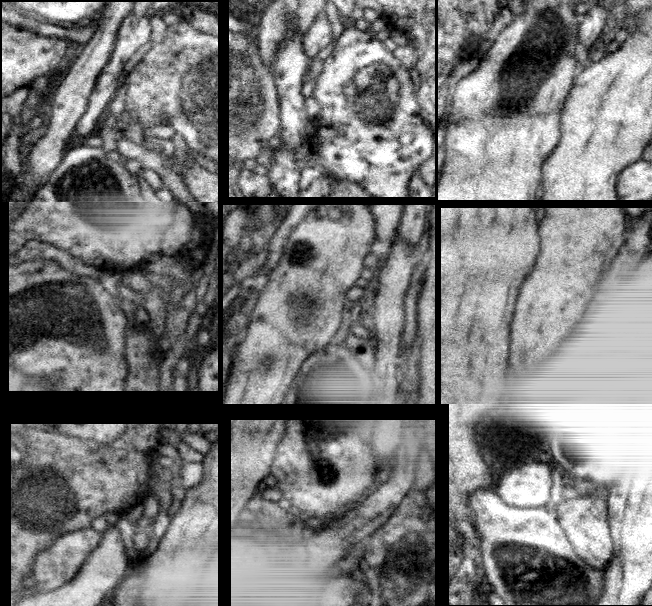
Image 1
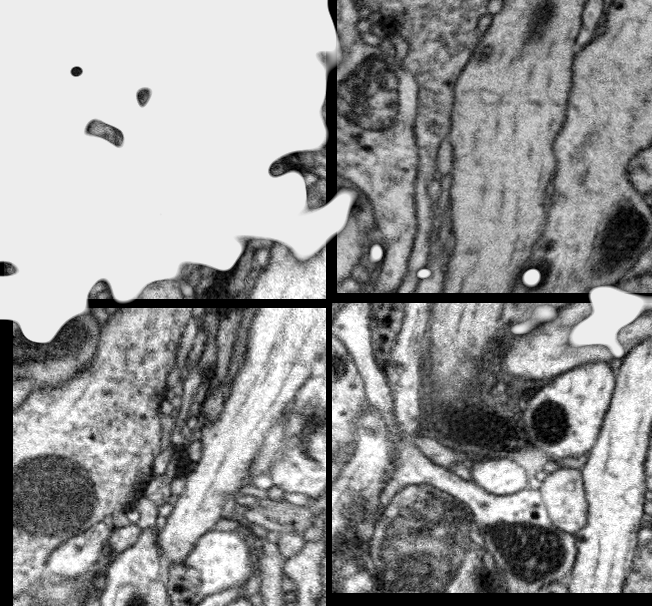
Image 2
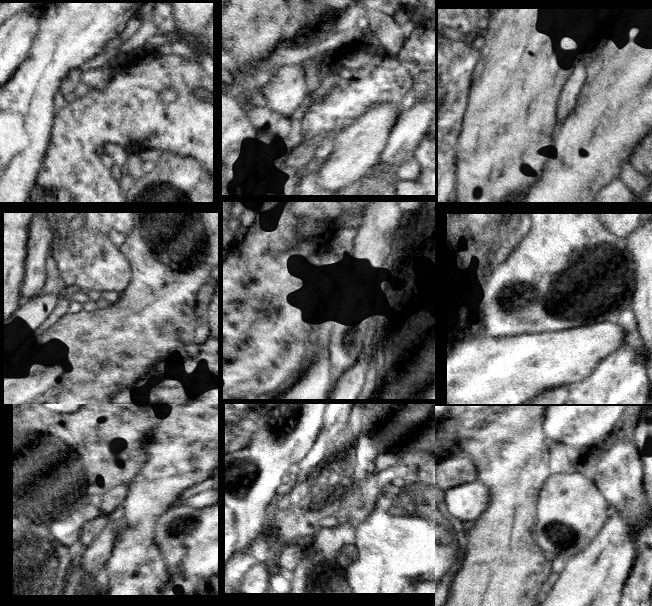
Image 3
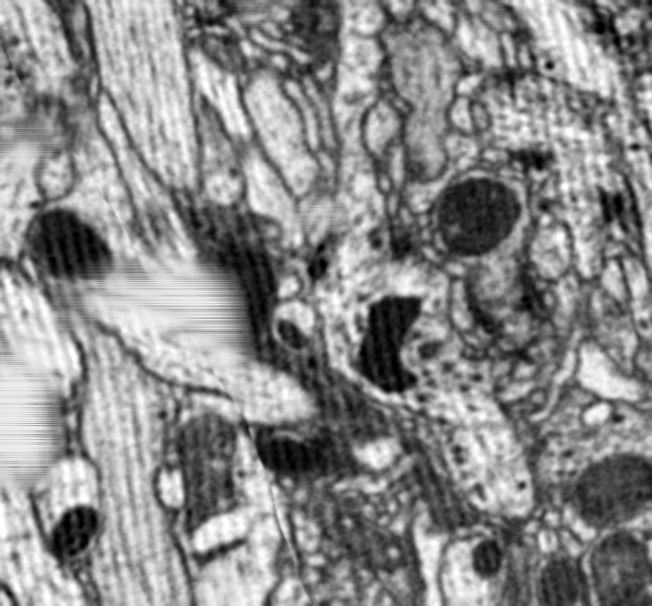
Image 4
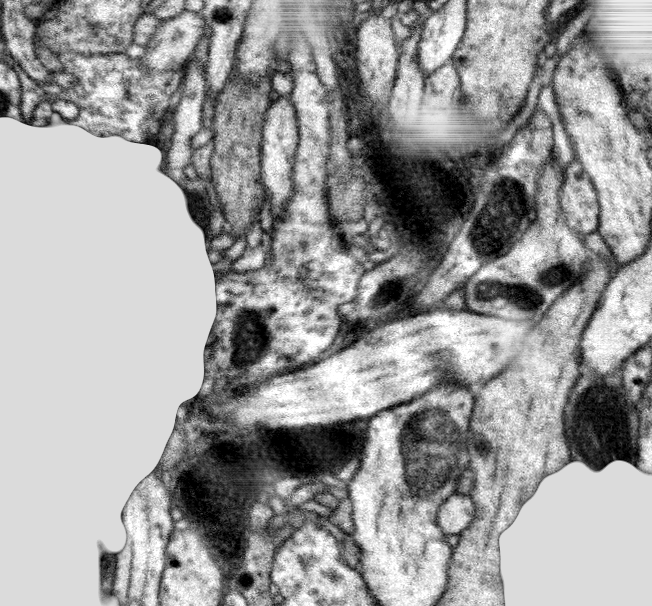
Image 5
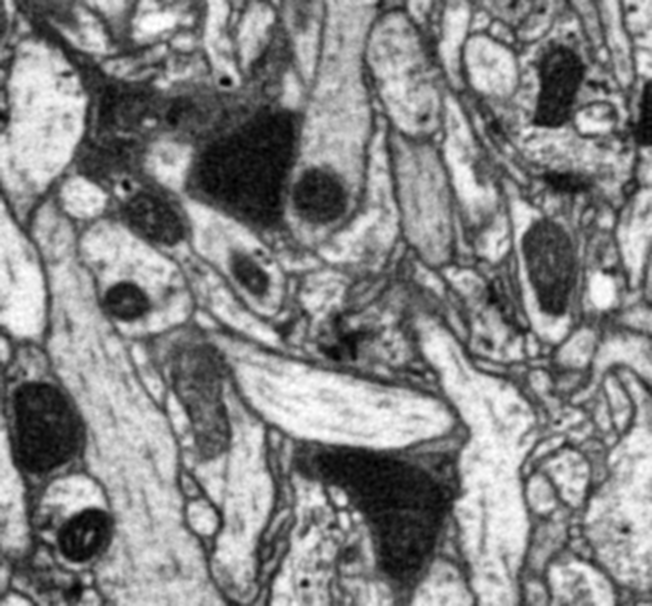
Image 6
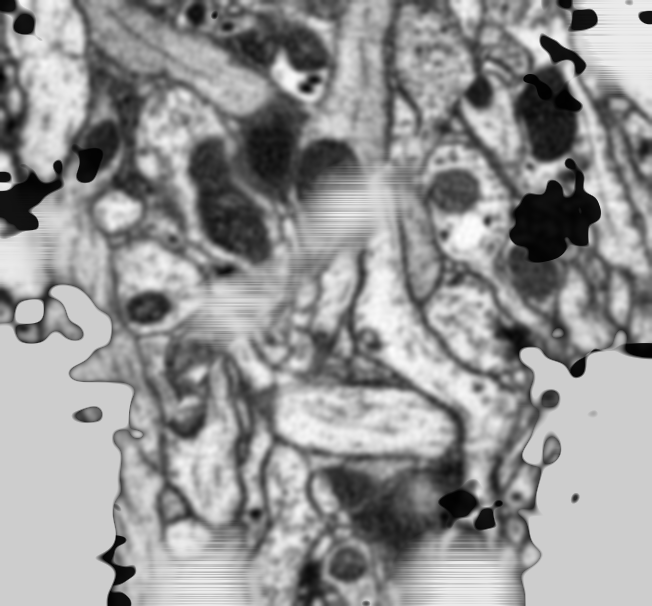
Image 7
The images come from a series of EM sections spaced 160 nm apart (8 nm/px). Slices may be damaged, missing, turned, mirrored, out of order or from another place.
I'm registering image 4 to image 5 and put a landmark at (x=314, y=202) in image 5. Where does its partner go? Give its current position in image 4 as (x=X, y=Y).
(x=346, y=210)

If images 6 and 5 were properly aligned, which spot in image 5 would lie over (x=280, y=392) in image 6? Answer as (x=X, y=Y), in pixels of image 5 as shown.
(x=362, y=379)

